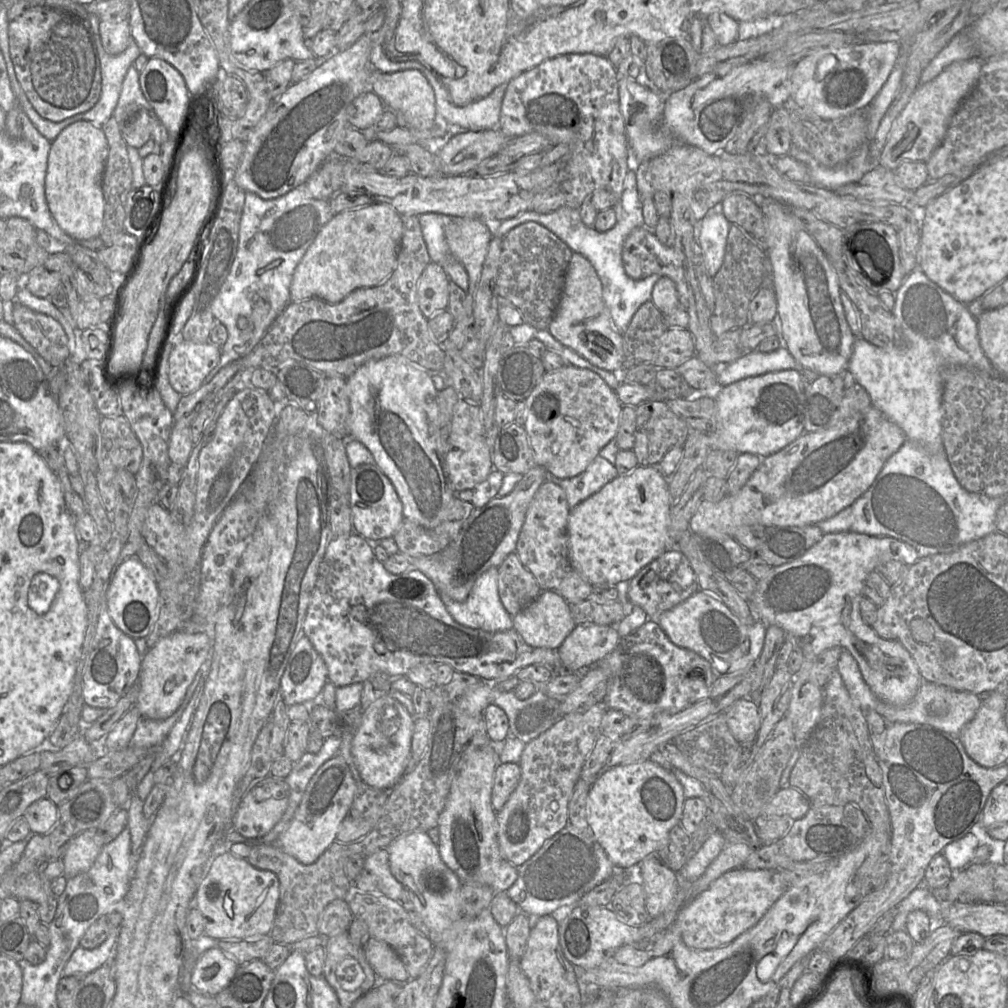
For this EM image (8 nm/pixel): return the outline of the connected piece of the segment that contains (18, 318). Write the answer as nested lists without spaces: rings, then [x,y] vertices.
[[[15,302],[13,321],[23,338],[51,366],[60,367],[71,357],[66,333],[52,317]]]

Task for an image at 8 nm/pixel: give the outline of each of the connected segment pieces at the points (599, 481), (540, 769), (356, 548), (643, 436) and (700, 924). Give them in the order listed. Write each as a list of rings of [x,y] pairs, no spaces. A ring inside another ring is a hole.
[[[597,456],[579,475],[566,479],[551,476],[548,477],[547,481],[558,484],[563,488],[568,505],[572,509],[600,491],[618,476],[614,464],[603,457]]]
[[[604,701],[594,704],[585,712],[574,712],[561,718],[548,730],[532,741],[525,743],[519,766],[521,778],[504,807],[496,813],[497,840],[501,857],[515,867],[530,859],[543,844],[569,823],[568,804],[574,786],[580,778],[583,763],[593,749],[599,735],[603,715],[607,711]]]
[[[355,532],[333,537],[328,543],[303,622],[303,633],[324,659],[328,679],[336,687],[363,683],[379,671],[392,678],[404,677],[411,668],[428,663],[447,664],[457,672],[475,675],[487,682],[505,680],[529,665],[546,666],[554,674],[569,672],[563,667],[557,650],[530,646],[514,629],[486,632],[459,624],[449,614],[439,592],[426,575],[419,570],[400,574],[388,572],[375,557],[367,540]],[[375,642],[381,642],[386,652],[377,653]]]
[[[666,401],[645,402],[635,407],[636,430],[632,451],[640,466],[655,466],[664,455],[687,440],[691,429],[674,414]]]
[[[744,867],[730,870],[680,909],[675,926],[685,945],[691,949],[722,947],[757,924],[787,888],[787,882],[777,870]]]

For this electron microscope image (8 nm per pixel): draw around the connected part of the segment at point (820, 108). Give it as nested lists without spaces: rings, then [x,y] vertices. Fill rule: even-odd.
[[[897,41],[856,42],[842,47],[816,49],[791,68],[790,104],[811,110],[825,120],[839,119],[856,110],[868,108],[888,80],[899,55],[900,44]],[[825,56],[836,59],[830,72],[829,68],[824,67]]]

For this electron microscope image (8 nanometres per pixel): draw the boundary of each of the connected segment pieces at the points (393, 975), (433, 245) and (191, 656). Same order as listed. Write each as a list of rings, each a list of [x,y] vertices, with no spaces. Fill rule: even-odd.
[[[371,937],[364,950],[378,981],[405,983],[410,980],[401,958],[387,943]]]
[[[436,213],[418,216],[430,259],[438,264],[451,256],[444,231],[446,217]]]
[[[177,630],[160,639],[142,657],[135,708],[142,717],[162,720],[173,715],[204,662],[211,657],[212,635],[205,631]]]

